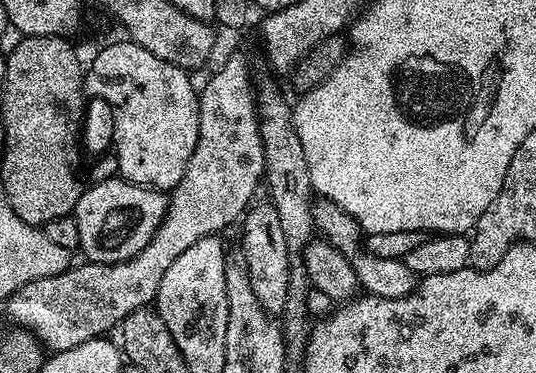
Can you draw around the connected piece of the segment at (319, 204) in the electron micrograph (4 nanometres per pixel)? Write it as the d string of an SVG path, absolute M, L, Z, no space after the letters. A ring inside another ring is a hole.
M319 198L315 202L314 225L320 232L321 238L336 249L340 249L340 253L344 253L344 257L348 257L352 269L356 269L358 284L365 292L376 297L395 299L396 297L411 295L415 287L418 286L419 276L415 275L403 260L385 259L379 255L373 255L371 251L367 251L364 246L362 228L359 227L357 221L351 215L344 213L344 209L340 209L334 203L329 203L323 198Z

